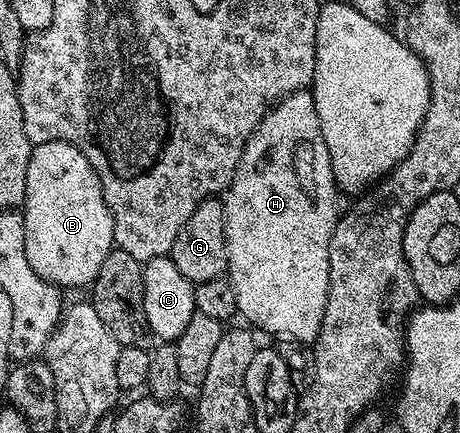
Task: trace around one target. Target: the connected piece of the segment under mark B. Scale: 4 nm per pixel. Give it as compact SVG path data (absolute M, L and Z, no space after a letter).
M64 141L37 144L30 152L28 185L20 210L24 221L24 253L28 253L28 265L36 269L40 278L63 289L93 284L100 265L104 265L104 257L115 250L114 218L104 201L100 177L96 177L96 169L92 169L88 157Z

